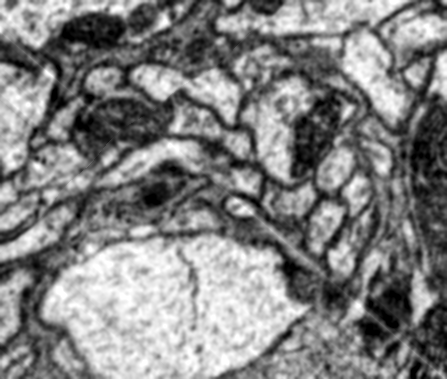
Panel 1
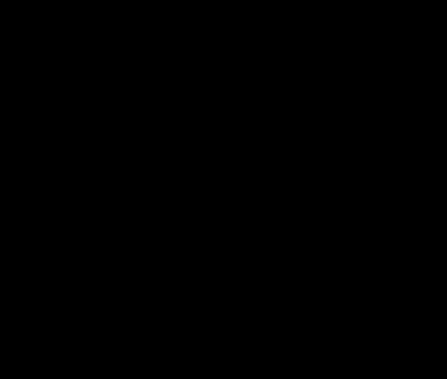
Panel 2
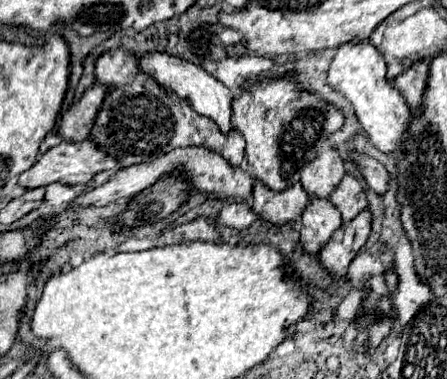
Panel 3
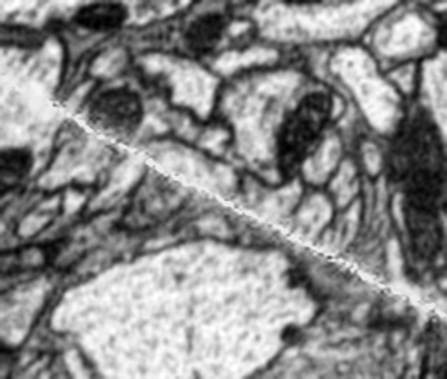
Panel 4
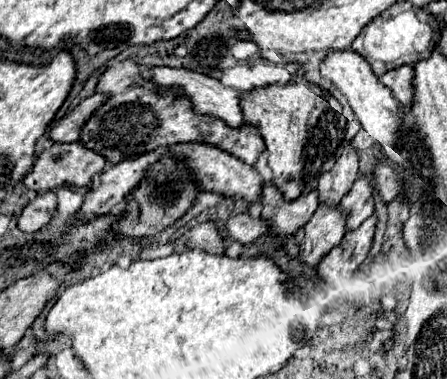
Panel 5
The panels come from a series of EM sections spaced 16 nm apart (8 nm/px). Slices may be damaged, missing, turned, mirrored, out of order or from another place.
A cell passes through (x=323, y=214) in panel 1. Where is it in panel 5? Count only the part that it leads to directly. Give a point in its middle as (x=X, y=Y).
(x=326, y=230)

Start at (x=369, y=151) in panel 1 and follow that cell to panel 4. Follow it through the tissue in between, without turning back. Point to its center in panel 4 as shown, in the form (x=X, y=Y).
(x=372, y=159)

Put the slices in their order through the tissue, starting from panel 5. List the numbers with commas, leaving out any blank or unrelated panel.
5, 4, 3, 1

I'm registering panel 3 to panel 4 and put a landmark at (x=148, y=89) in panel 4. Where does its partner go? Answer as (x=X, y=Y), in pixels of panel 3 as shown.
(x=171, y=96)

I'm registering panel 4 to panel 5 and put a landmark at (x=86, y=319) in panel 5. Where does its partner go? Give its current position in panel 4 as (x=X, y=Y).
(x=92, y=317)

